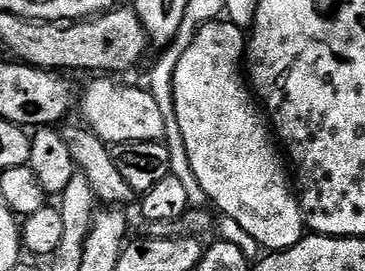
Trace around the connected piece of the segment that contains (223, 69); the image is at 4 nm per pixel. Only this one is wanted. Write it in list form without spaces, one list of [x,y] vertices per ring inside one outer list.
[[[228,20],[207,23],[198,31],[191,48],[184,53],[175,70],[175,110],[178,113],[180,131],[183,132],[183,144],[187,144],[187,156],[191,156],[195,177],[199,180],[206,199],[210,203],[214,202],[222,210],[220,213],[224,217],[235,220],[235,224],[239,224],[239,228],[243,228],[247,236],[261,245],[262,251],[280,252],[299,244],[306,237],[307,227],[298,195],[291,185],[290,171],[275,141],[274,131],[247,81],[247,74],[243,69],[246,58],[246,31]]]

